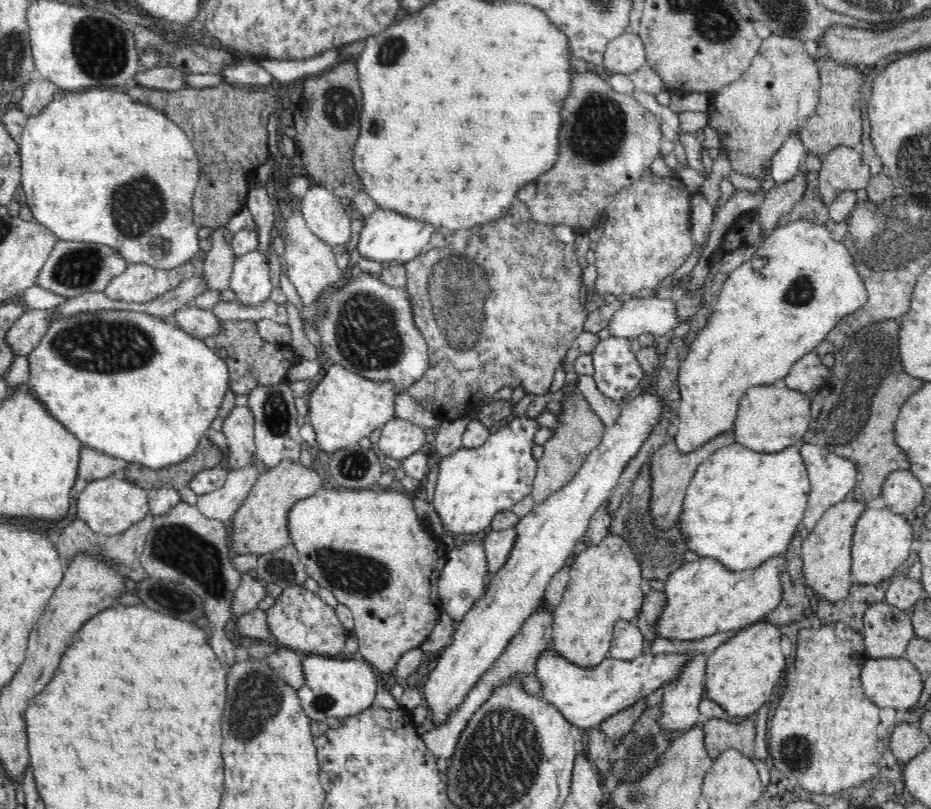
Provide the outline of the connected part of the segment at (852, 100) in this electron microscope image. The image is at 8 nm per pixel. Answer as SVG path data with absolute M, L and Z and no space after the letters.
M826 60L820 66L820 90L816 110L800 129L797 136L808 152L823 156L835 146L860 147L862 116L860 113L860 87L866 79L856 66L842 66Z

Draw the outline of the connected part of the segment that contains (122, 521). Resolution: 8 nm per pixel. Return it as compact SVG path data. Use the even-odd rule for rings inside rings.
M120 473L90 482L76 498L76 516L92 533L102 537L124 533L149 513L146 490L127 481Z

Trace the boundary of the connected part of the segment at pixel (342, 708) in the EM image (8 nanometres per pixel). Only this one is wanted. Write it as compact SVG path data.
M308 655L301 660L303 685L296 689L303 713L311 720L345 718L357 715L374 704L376 688L382 685L381 675L367 661L361 659L329 659Z

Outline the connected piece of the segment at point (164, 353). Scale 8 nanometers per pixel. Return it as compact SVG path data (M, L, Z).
M94 310L80 312L54 321L46 329L36 348L27 354L27 361L30 374L25 385L28 385L31 392L45 406L47 413L57 418L58 422L61 422L66 430L78 439L78 442L81 442L84 447L88 446L102 454L109 454L128 463L143 464L148 468L166 468L191 457L201 443L201 438L209 434L207 430L217 417L222 399L226 390L229 389L227 364L222 358L218 358L218 355L210 350L202 339L184 332L171 320L136 311Z

